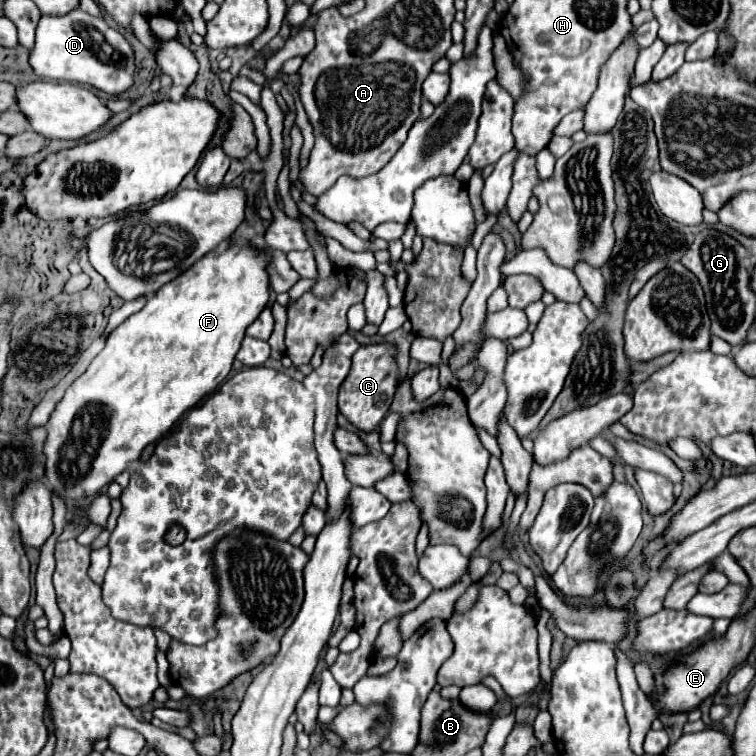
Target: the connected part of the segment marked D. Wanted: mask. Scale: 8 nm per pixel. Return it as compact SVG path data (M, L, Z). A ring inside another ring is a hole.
M81 9L65 17L45 17L37 23L35 45L29 53L29 65L39 77L67 83L93 85L105 93L123 93L133 85L133 49L125 37L105 19L93 17Z

